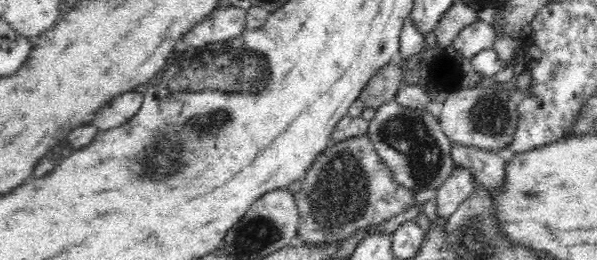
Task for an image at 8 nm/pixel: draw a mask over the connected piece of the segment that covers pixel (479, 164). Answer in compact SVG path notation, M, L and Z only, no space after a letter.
M452 143L451 158L454 165L466 167L472 173L477 186L485 186L488 190L499 189L507 179L507 161L497 152Z

